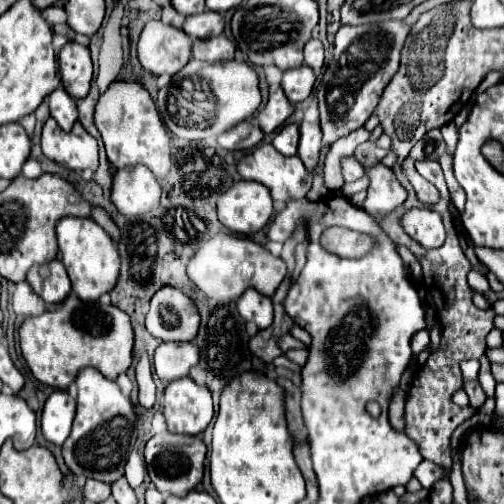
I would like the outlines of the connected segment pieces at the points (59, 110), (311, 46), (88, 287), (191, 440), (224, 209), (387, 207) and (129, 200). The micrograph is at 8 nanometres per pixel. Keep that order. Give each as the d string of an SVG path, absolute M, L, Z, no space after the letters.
M57 88L51 92L51 102L49 102L49 108L51 108L51 116L57 120L57 124L69 132L77 120L77 104L75 104L75 98L71 98L63 88Z
M309 40L305 44L305 64L315 70L315 74L323 68L323 46L319 40Z
M65 216L57 222L57 240L59 240L61 262L67 268L67 274L73 284L73 292L81 300L95 302L101 294L113 290L113 286L117 284L117 276L119 276L119 252L113 240L105 236L99 224L93 224L91 218Z
M171 432L153 436L145 446L145 460L147 460L147 470L151 476L151 482L163 494L185 496L203 478L205 454L207 454L207 446L203 444L203 440L199 436L183 436L183 434L171 434Z
M239 180L217 200L219 220L237 234L255 234L273 216L269 188L261 182Z
M381 164L369 170L369 178L371 178L371 184L367 190L367 198L363 202L363 210L369 212L369 216L373 216L375 220L381 220L385 214L393 212L405 202L407 192L397 182L393 170Z
M123 168L113 178L111 202L123 216L139 218L151 212L161 198L161 186L149 168Z

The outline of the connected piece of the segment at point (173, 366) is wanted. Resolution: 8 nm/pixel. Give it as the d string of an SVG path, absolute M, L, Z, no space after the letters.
M161 342L153 356L155 372L165 384L185 378L197 362L199 348L193 342Z

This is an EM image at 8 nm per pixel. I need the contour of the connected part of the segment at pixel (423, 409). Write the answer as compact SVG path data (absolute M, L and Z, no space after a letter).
M445 154L439 158L439 162L417 162L417 172L423 172L423 178L427 178L431 184L435 184L441 192L441 200L437 202L435 210L441 214L443 218L443 226L447 230L447 242L443 242L441 248L429 250L423 248L421 244L417 244L415 240L411 240L407 234L399 234L399 232L387 232L393 240L397 240L399 244L405 244L421 262L423 266L423 276L425 276L425 286L429 288L435 306L437 306L437 314L439 314L439 322L443 326L443 336L441 336L441 350L431 354L429 360L425 362L425 366L421 366L423 374L415 374L413 384L411 384L411 392L409 398L405 402L405 420L407 420L407 436L411 440L415 440L415 444L419 446L419 452L425 460L431 460L435 464L441 464L443 468L453 468L453 452L451 452L451 434L471 416L477 414L477 410L465 410L459 408L451 402L451 396L463 388L463 376L459 370L459 362L467 360L467 358L481 358L481 354L485 352L485 336L489 334L489 330L493 328L493 320L495 320L495 312L491 310L479 310L477 306L473 306L471 296L473 290L467 284L467 272L471 270L469 260L465 258L453 222L451 222L451 214L449 214L449 194L451 194L451 202L455 204L457 212L463 214L465 212L465 192L459 188L453 170L451 170L451 162L453 156Z

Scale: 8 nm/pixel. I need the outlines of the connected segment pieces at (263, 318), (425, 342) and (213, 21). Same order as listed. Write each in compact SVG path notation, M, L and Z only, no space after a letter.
M249 288L237 300L237 310L245 322L255 322L259 330L265 330L273 322L273 304L271 298L259 294L257 290Z
M427 330L417 332L417 334L413 336L413 340L411 340L411 348L413 348L413 352L419 354L419 352L427 350L427 346L429 346L429 332L427 332Z
M201 12L201 14L191 14L185 18L183 22L183 30L191 36L191 38L211 38L211 36L219 36L225 28L225 20L223 14L219 12Z

